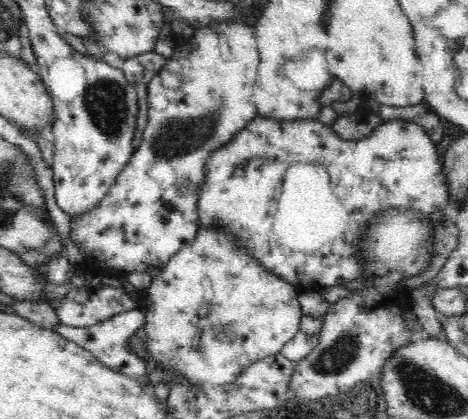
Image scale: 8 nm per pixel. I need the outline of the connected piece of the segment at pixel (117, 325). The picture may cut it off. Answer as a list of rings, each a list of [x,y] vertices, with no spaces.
[[[138,307],[127,312],[119,312],[113,318],[95,324],[95,326],[87,326],[87,328],[75,328],[74,326],[67,326],[66,324],[57,323],[54,331],[67,340],[72,340],[81,348],[88,350],[91,354],[101,362],[103,366],[107,366],[115,372],[120,372],[129,377],[129,379],[145,378],[147,372],[147,362],[145,359],[137,357],[129,351],[127,344],[129,338],[135,331],[144,325],[146,317],[144,316],[144,309]]]

